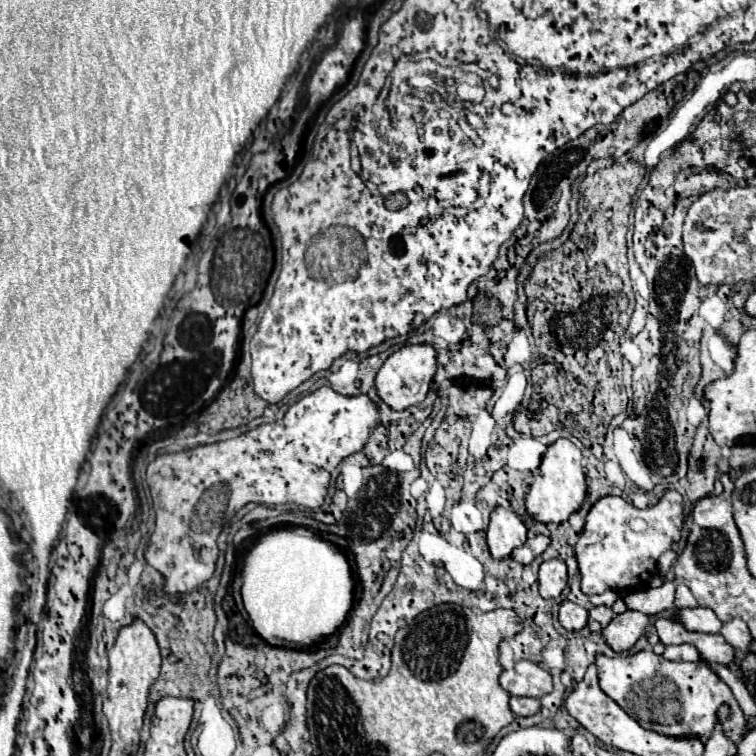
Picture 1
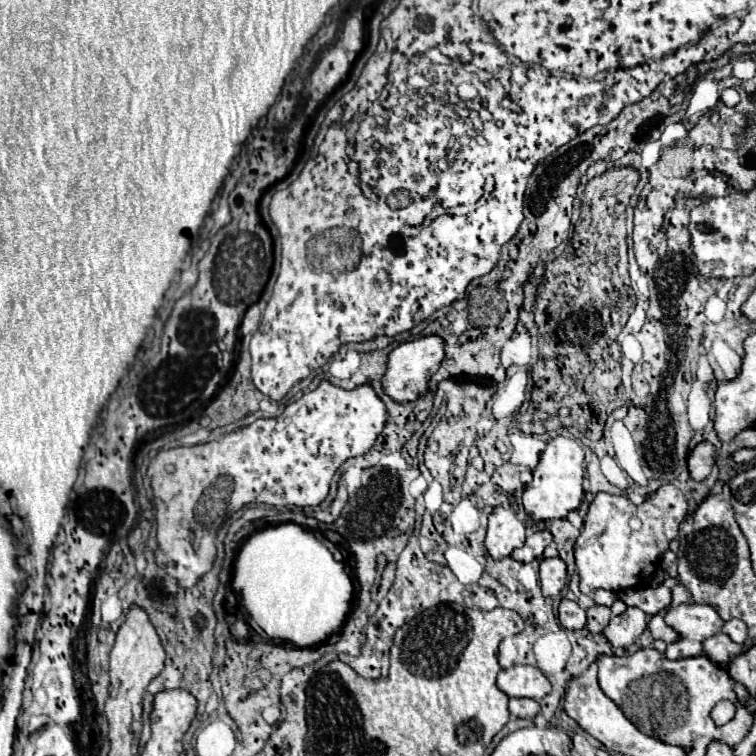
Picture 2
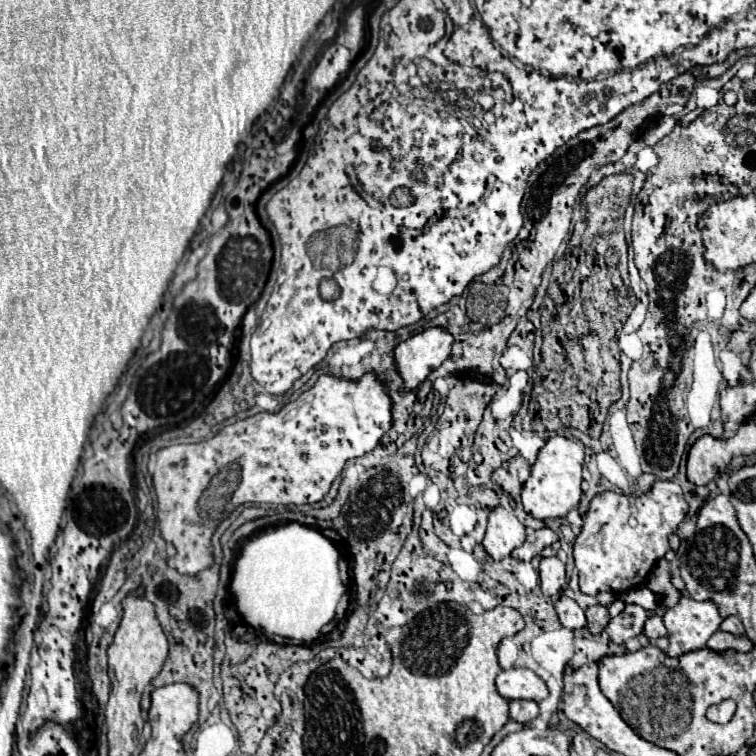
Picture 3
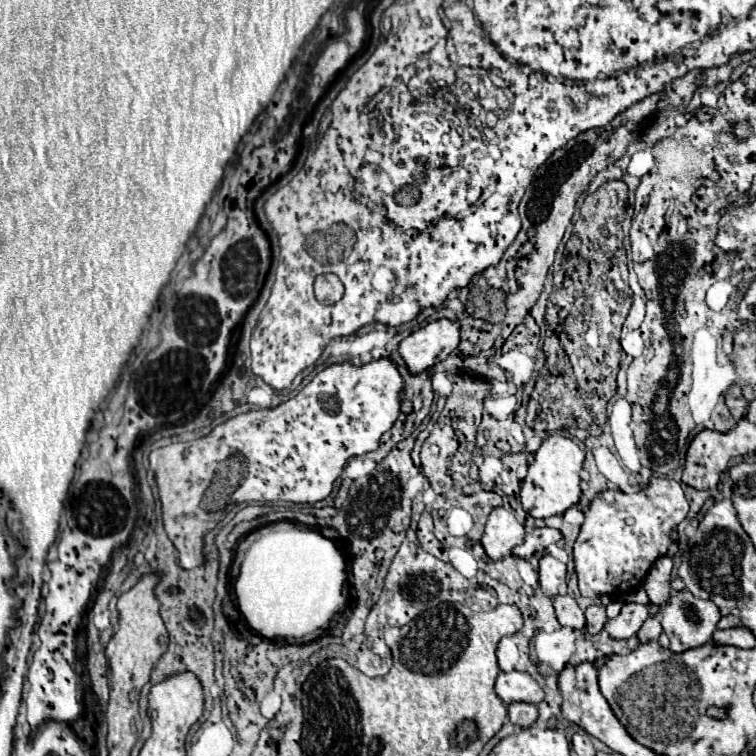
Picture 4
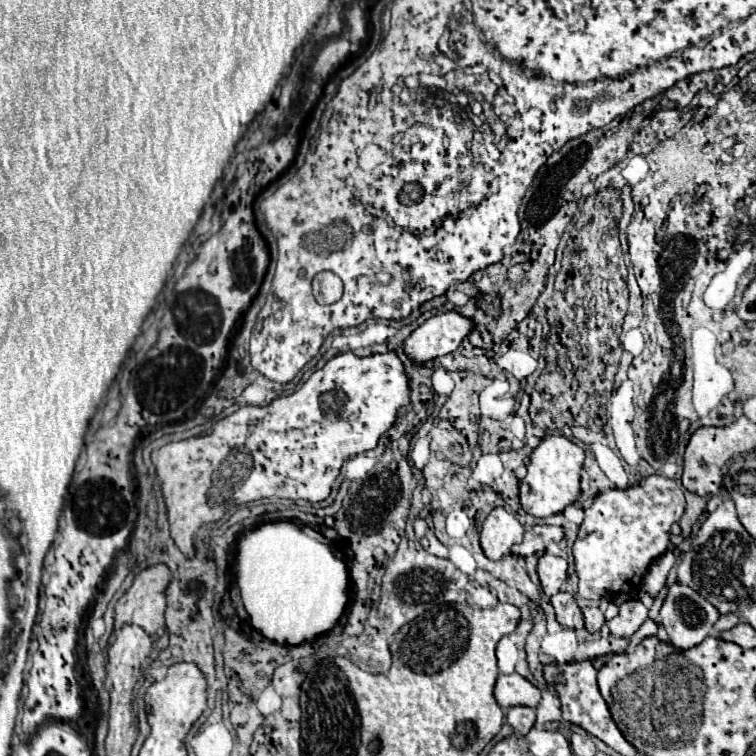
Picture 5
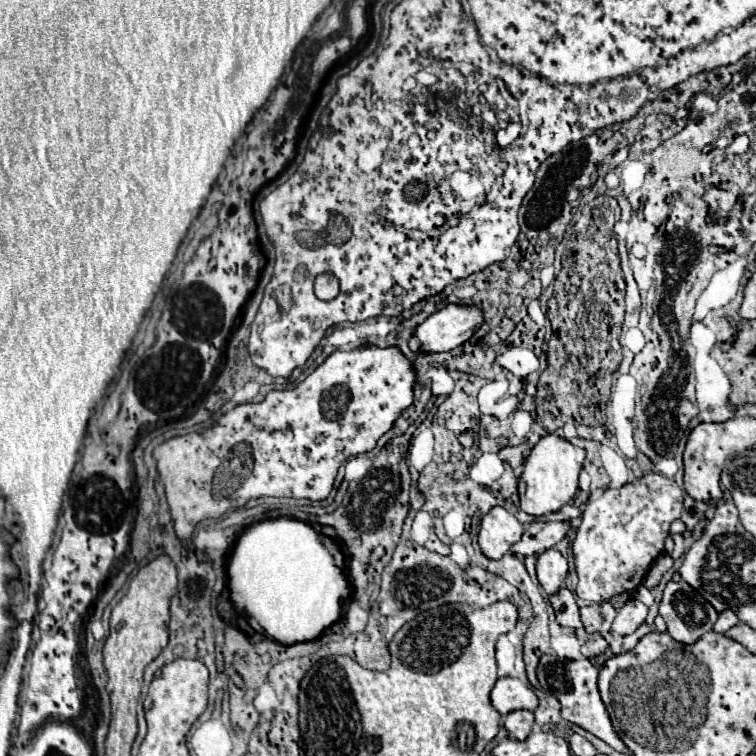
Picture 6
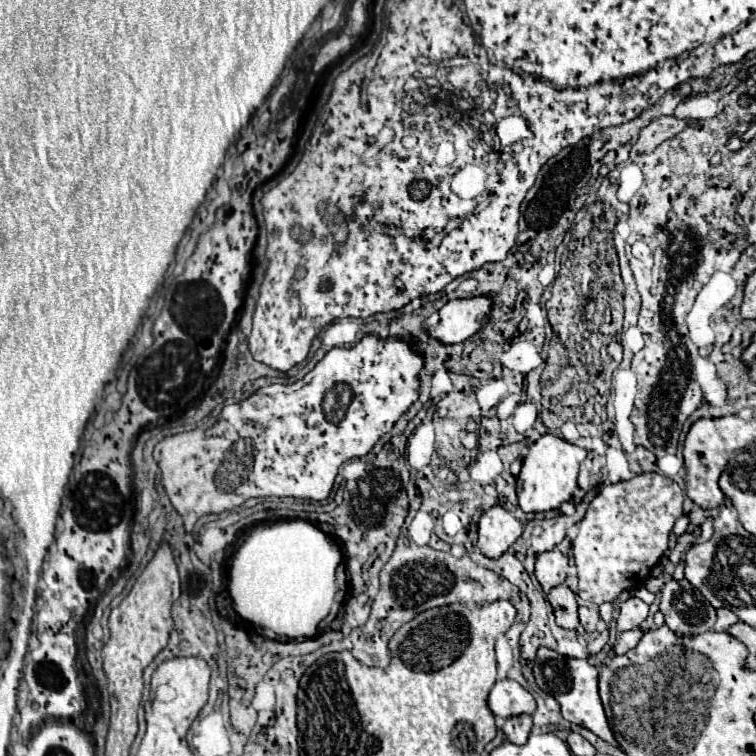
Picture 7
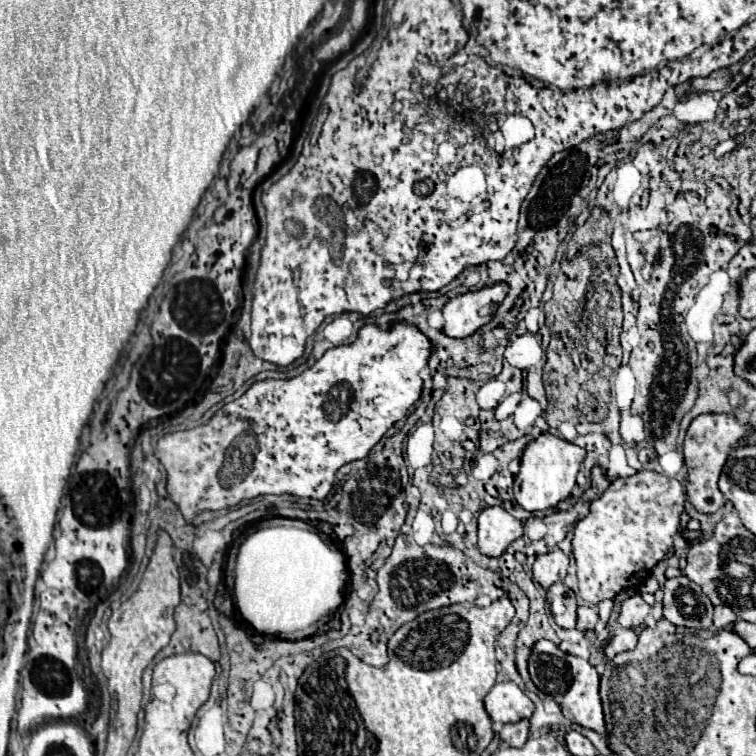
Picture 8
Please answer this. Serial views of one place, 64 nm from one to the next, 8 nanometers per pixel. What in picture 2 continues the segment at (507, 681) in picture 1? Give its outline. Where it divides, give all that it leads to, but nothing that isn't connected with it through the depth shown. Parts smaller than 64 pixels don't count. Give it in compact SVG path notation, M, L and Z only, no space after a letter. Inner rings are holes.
M512 666L498 674L498 688L508 698L542 700L552 686L536 666Z

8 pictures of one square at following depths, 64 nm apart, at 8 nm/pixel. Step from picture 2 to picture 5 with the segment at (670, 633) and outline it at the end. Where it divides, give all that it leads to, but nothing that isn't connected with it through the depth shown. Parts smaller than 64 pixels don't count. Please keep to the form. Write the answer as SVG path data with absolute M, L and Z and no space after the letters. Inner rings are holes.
M646 620L632 636L630 636L630 646L636 646L640 640L644 640L646 636L654 636L658 632L658 624L654 620Z

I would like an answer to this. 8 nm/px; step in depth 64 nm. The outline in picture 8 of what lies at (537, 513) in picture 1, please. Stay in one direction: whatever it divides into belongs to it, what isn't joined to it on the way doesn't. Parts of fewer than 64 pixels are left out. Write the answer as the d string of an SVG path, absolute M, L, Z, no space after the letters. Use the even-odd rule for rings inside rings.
M540 434L536 440L532 440L522 458L520 458L520 470L514 476L514 498L516 502L528 510L538 512L546 508L556 508L560 500L566 500L574 486L576 486L576 474L580 470L582 460L586 458L586 450L562 440L554 434Z

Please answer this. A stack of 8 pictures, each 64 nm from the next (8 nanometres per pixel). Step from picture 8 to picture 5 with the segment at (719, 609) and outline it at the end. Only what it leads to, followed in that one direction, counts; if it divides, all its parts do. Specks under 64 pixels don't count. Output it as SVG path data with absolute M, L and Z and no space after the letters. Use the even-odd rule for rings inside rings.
M724 614L724 616L720 616L720 620L714 624L714 632L730 630L730 628L734 628L738 622L740 622L740 620L738 620L736 614Z

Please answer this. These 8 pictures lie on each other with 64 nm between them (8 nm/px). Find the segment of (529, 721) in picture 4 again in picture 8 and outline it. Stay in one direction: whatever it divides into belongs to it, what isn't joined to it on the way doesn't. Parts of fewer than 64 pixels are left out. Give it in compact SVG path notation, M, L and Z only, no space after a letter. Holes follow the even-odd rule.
M520 720L516 724L506 724L500 730L500 740L504 746L512 746L512 748L522 748L528 740L528 730L530 730L530 722L528 720Z

